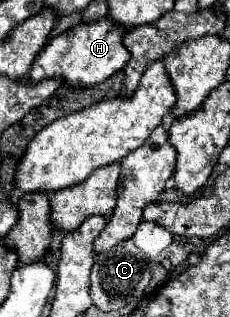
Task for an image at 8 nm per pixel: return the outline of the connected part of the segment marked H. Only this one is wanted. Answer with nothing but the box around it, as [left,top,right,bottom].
[30,17,130,87]

